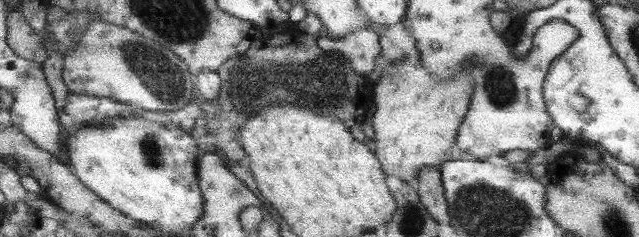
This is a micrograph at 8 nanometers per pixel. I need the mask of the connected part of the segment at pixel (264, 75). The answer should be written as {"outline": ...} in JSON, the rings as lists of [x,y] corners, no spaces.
{"outline":[[[316,36],[304,39],[304,44],[296,39],[288,46],[270,46],[266,38],[253,42],[253,46],[246,52],[229,58],[219,70],[221,77],[221,93],[216,100],[201,99],[200,108],[204,110],[207,120],[208,133],[214,138],[217,152],[230,160],[244,160],[248,154],[236,137],[242,132],[243,126],[252,120],[261,110],[273,104],[292,102],[306,110],[314,110],[318,114],[343,119],[347,125],[362,124],[370,114],[370,107],[375,102],[375,86],[371,80],[356,73],[349,60],[339,51],[320,50]]]}

